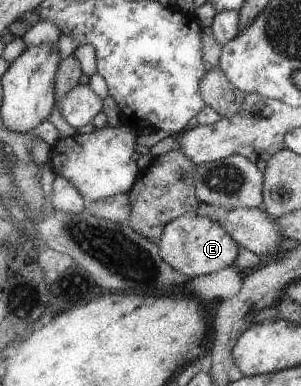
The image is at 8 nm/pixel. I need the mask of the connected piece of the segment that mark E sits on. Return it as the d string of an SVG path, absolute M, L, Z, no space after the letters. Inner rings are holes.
M191 212L172 220L158 242L162 257L181 274L196 277L208 275L236 264L241 246L228 230L207 215Z

